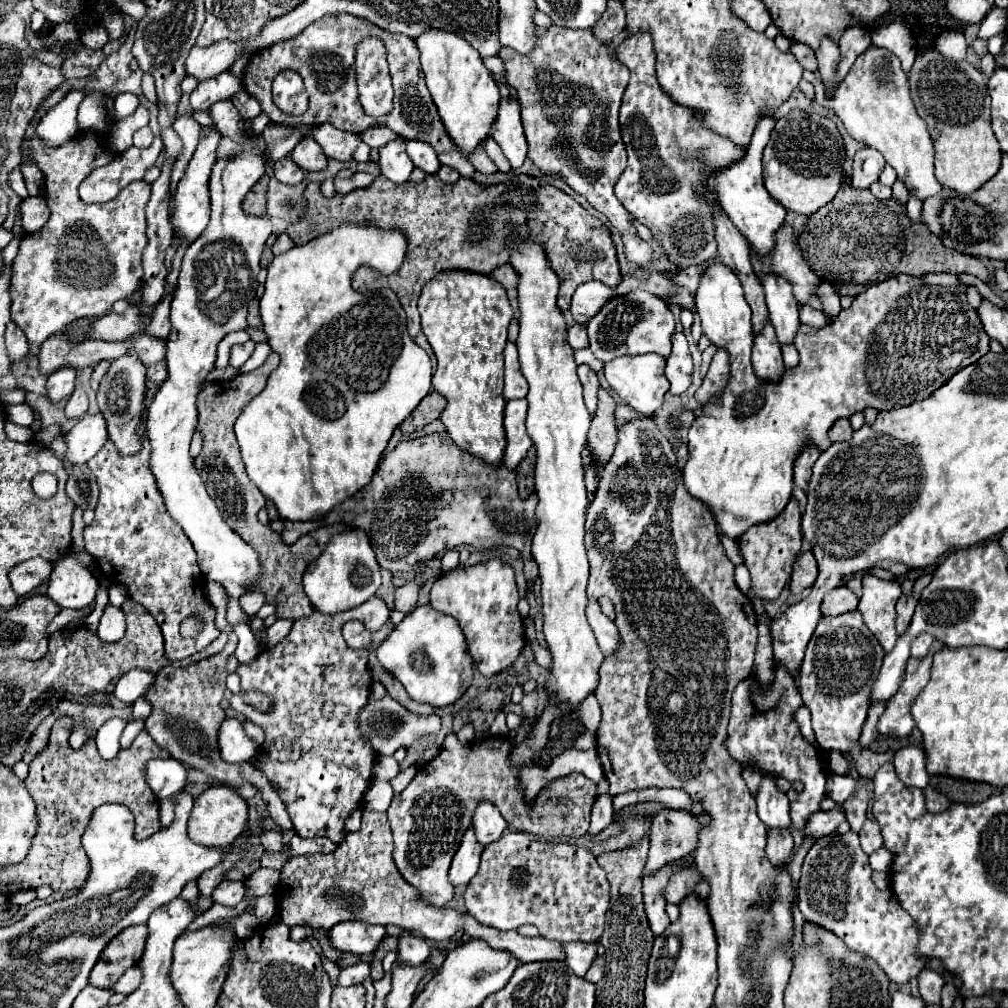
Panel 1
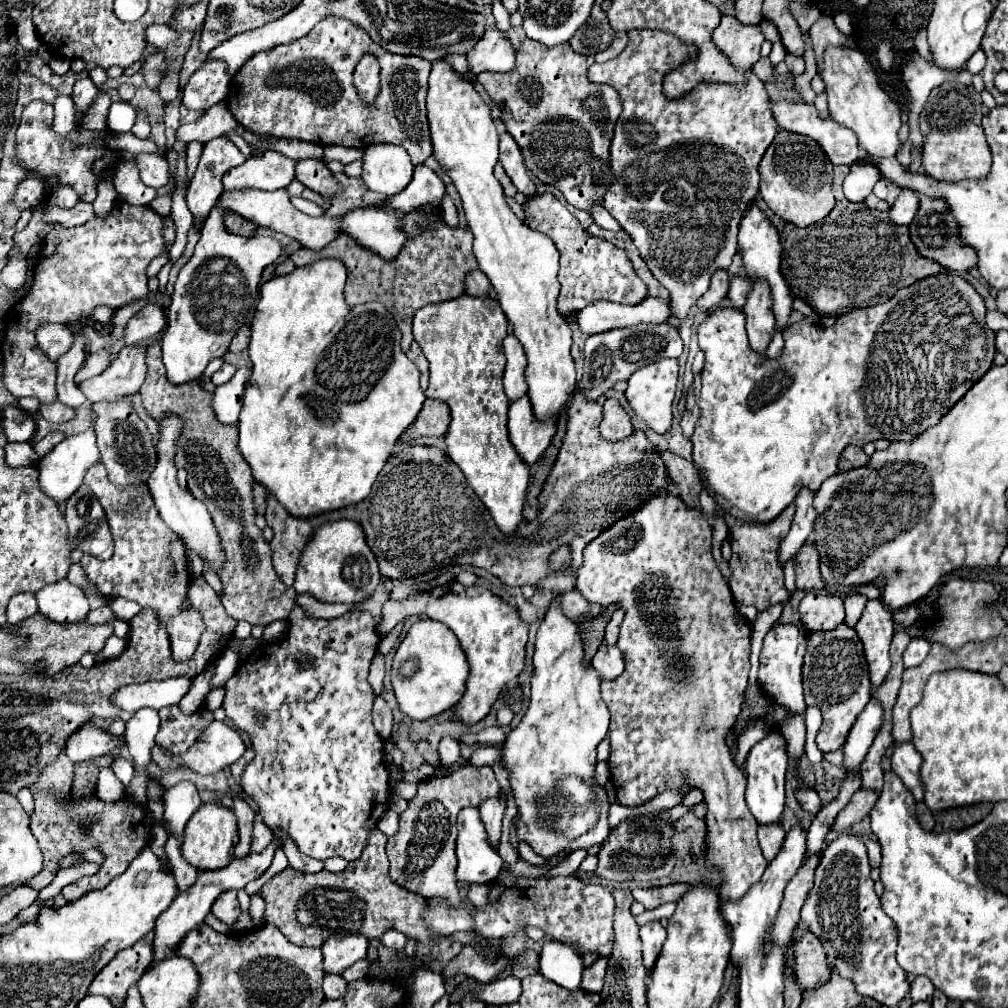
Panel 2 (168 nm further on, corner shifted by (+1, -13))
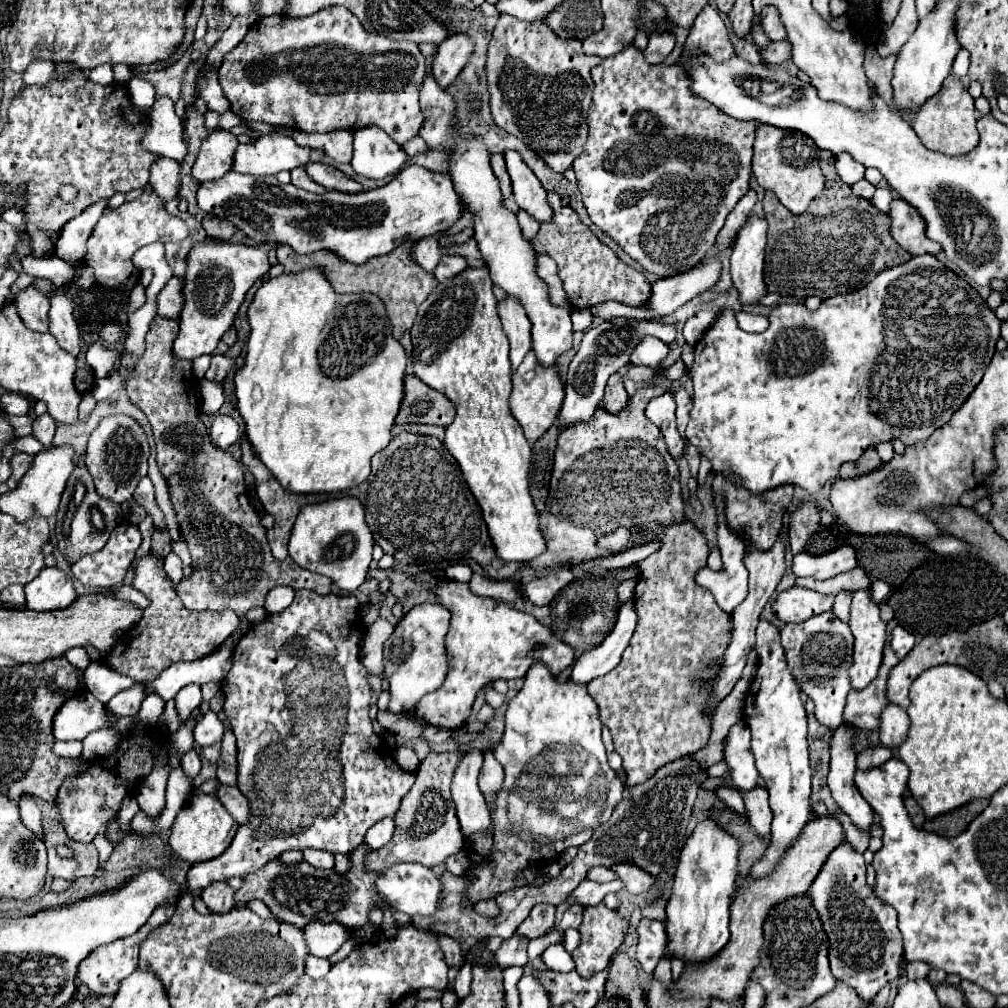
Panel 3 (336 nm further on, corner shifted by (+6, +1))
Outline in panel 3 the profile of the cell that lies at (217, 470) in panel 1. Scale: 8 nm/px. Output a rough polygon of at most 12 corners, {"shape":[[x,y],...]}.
{"shape":[[156,316],[126,382],[150,420],[194,572],[190,610],[264,606],[280,570],[244,472],[210,442],[178,320]]}

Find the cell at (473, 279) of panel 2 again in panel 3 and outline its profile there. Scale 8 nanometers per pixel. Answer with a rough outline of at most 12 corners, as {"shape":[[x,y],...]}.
{"shape":[[444,254],[434,276],[446,282],[470,268],[464,256]]}

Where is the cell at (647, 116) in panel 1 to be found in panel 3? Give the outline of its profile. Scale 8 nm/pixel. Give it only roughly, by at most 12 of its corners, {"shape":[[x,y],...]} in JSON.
{"shape":[[712,4],[674,64],[592,70],[590,220],[684,274],[750,188],[758,124],[690,94],[736,56]]}

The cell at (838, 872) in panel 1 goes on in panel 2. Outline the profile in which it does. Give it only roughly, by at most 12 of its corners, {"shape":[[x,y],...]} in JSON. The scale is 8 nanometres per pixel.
{"shape":[[867,848],[821,852],[801,920],[831,968],[883,1006],[907,996]]}

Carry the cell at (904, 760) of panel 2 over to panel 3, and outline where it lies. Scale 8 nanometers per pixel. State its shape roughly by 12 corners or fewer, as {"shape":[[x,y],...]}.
{"shape":[[888,704],[880,716],[882,746],[896,750],[910,728],[908,714]]}

